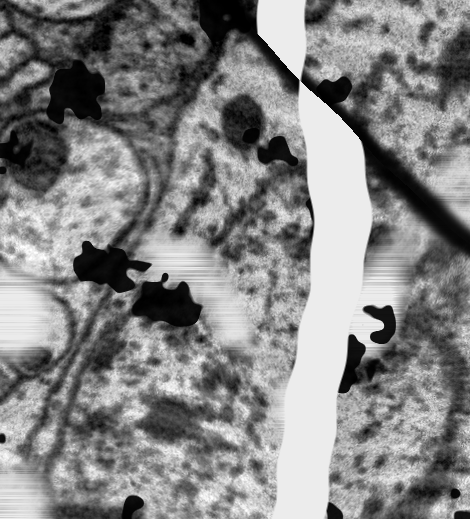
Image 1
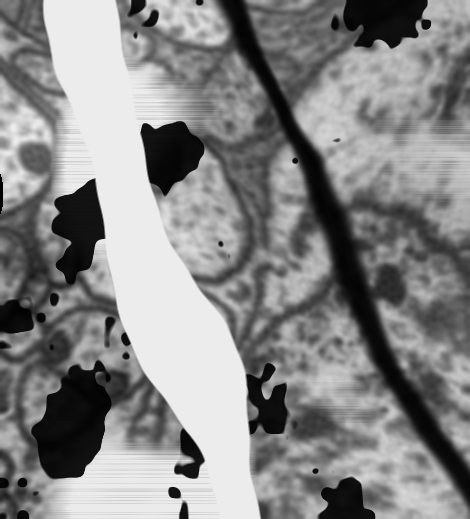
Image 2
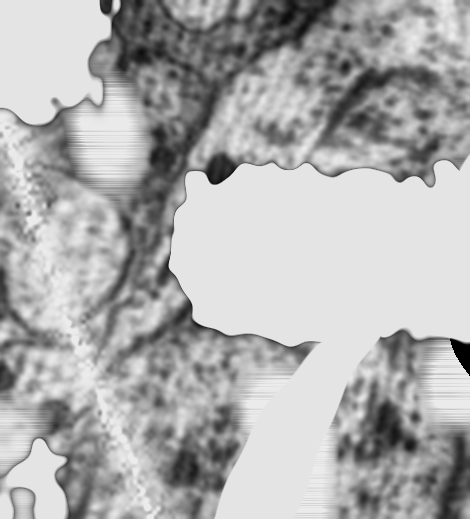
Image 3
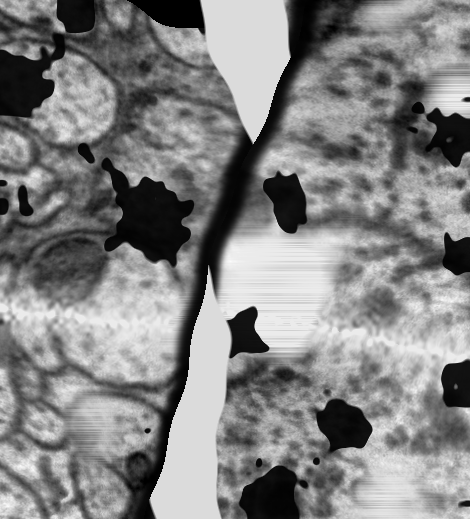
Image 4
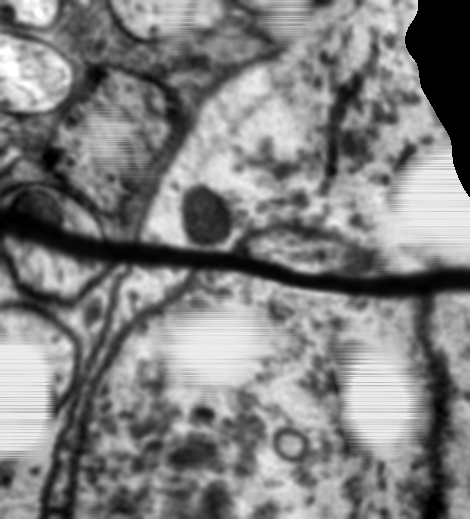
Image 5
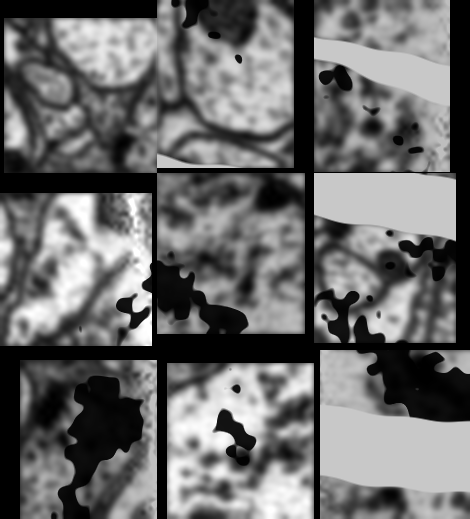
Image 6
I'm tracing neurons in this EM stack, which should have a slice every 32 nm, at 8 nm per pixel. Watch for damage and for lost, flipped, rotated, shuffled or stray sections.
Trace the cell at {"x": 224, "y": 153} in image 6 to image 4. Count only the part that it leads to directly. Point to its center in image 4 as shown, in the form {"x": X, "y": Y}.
{"x": 133, "y": 439}

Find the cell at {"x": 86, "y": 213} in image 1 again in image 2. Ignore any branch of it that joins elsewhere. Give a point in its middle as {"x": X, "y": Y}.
{"x": 177, "y": 214}

